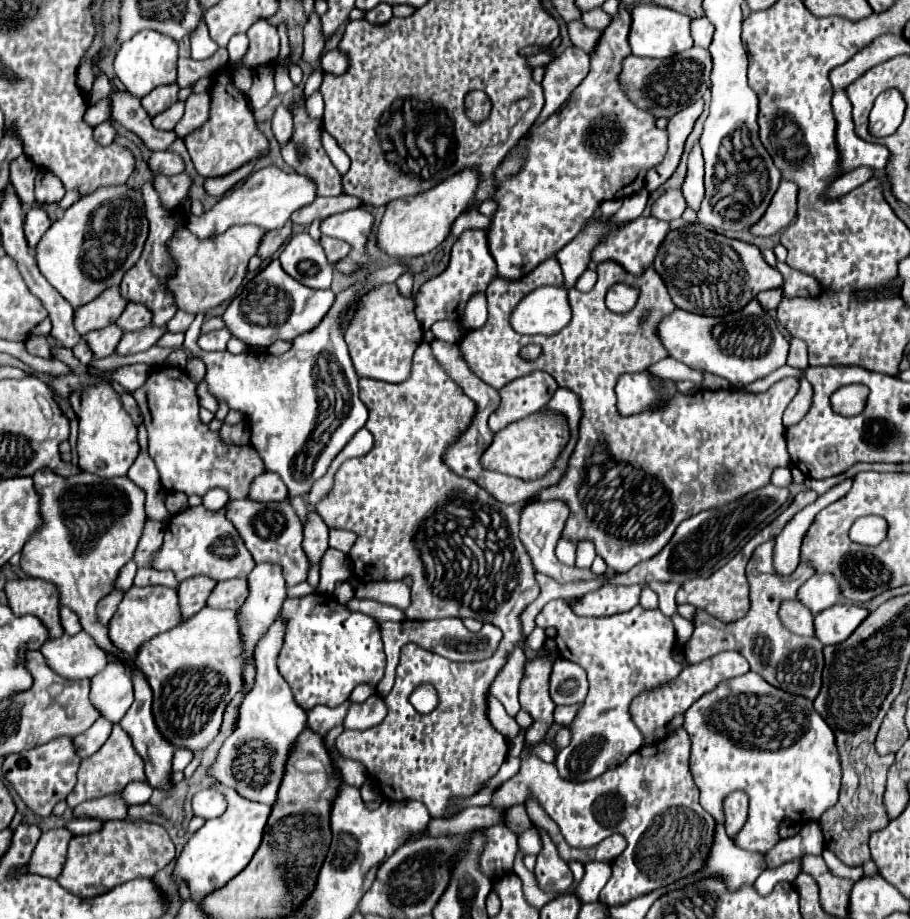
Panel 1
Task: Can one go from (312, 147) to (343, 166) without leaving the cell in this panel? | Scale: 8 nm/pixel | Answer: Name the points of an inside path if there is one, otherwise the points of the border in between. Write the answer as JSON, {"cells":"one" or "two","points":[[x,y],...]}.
{"cells":"two","points":[[324,130],[322,131],[322,145],[342,176]]}

